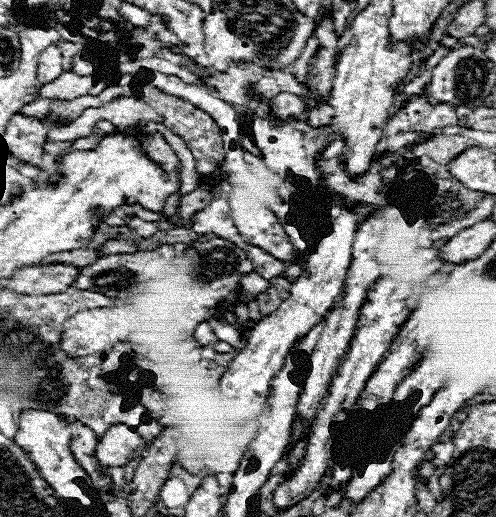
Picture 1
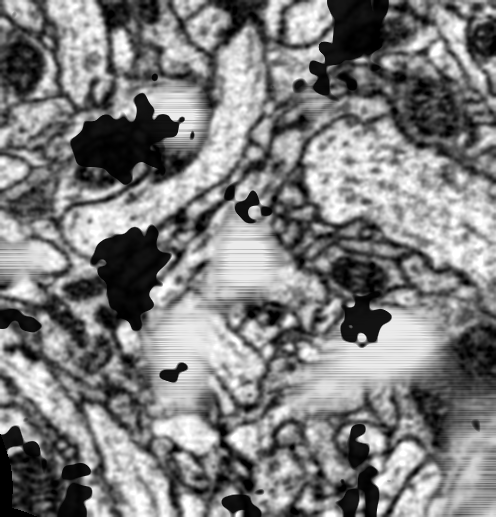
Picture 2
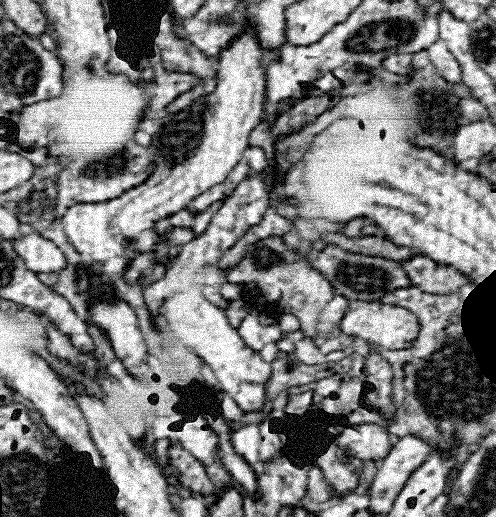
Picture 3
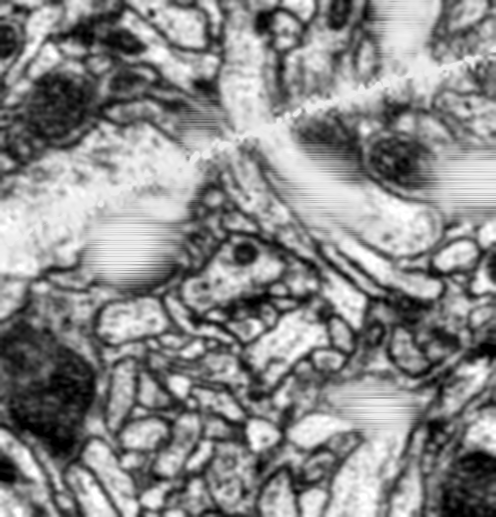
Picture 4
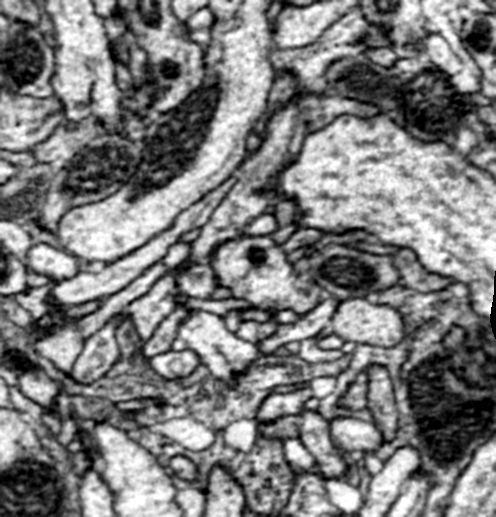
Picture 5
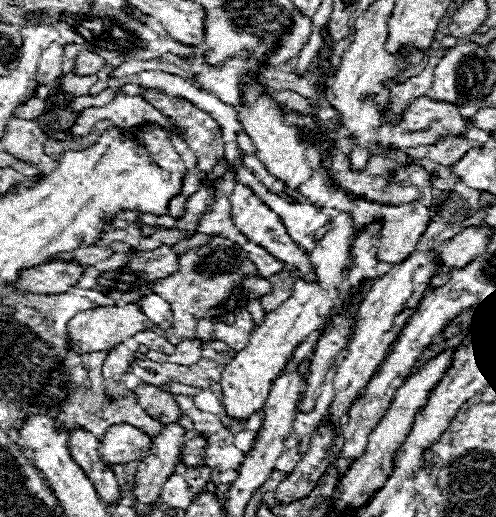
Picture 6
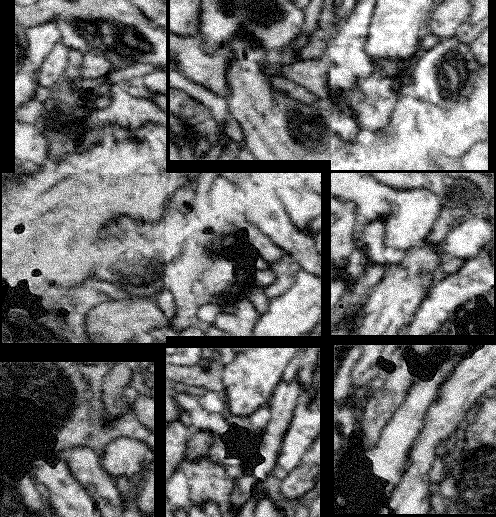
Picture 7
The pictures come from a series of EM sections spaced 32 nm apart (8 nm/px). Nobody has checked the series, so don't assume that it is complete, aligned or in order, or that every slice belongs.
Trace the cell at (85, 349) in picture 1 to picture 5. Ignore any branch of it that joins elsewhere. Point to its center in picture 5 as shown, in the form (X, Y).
(354, 320)

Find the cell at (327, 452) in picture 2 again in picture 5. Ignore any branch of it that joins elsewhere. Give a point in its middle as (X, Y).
(314, 434)

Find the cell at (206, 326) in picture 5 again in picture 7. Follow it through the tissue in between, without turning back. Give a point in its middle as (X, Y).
(251, 379)

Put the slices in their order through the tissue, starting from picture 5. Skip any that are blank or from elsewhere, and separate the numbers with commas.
5, 4, 2, 3, 7, 6, 1

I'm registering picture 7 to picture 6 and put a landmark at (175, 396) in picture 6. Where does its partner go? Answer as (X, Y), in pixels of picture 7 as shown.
(176, 396)

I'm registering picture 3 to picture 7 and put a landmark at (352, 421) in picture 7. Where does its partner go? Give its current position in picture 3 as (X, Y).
(157, 427)

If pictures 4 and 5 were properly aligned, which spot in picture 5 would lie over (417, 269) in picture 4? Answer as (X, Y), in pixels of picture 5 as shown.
(86, 272)

